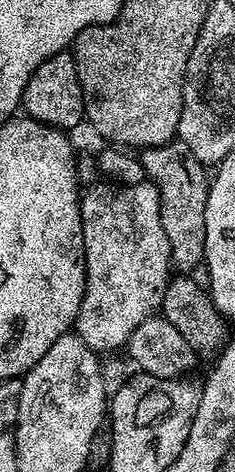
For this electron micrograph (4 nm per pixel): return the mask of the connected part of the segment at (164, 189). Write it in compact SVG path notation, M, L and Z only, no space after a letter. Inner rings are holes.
M178 141L142 148L141 162L144 176L159 190L161 229L165 229L165 237L169 237L174 270L179 273L194 272L194 267L198 268L203 262L208 168L199 163L193 153L189 153L189 145Z

